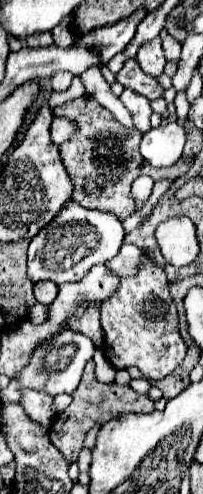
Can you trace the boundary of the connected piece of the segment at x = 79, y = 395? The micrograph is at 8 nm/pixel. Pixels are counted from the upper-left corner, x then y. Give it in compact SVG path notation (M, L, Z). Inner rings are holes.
M94 360L88 362L82 382L78 386L78 390L74 390L72 394L74 402L58 414L56 418L56 426L50 428L50 442L54 442L54 446L62 452L62 456L66 458L68 464L78 460L78 452L82 450L82 442L88 434L88 430L92 430L96 424L104 424L106 420L114 420L120 414L146 414L154 410L154 402L146 396L146 394L138 394L134 392L130 386L118 386L118 384L102 384L96 380L94 376ZM110 410L110 416L108 416Z

